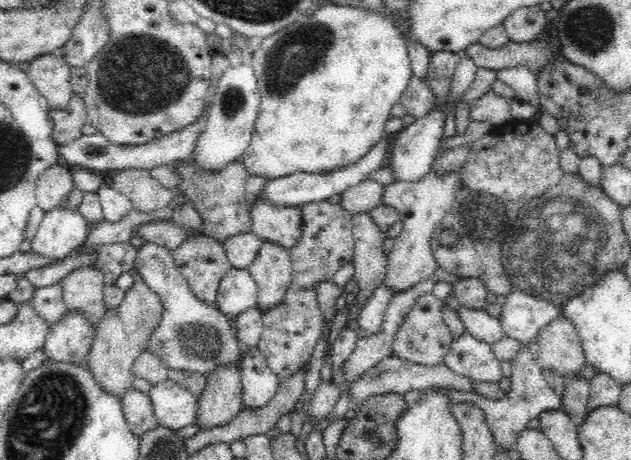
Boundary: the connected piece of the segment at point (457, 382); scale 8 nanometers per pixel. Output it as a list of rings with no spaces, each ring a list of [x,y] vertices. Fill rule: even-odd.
[[[391,354],[389,357],[383,358],[372,366],[370,370],[366,370],[360,378],[349,384],[349,396],[351,405],[359,407],[365,400],[368,400],[372,394],[404,394],[409,390],[424,390],[428,386],[444,386],[448,389],[456,389],[462,392],[475,392],[475,382],[469,376],[462,376],[452,372],[443,362],[435,365],[416,364]]]

